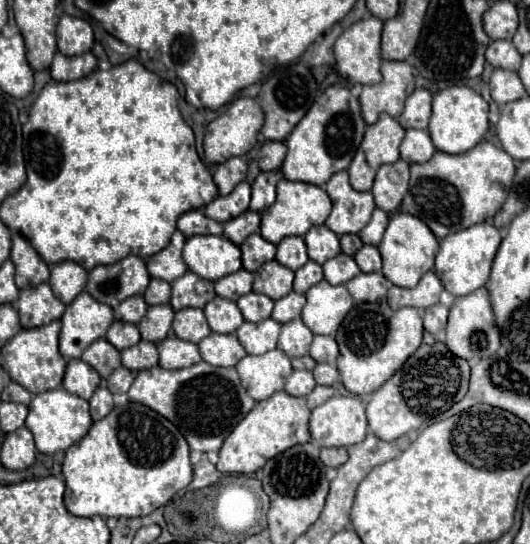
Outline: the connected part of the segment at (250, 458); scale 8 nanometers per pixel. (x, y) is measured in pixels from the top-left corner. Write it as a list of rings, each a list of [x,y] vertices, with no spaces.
[[[284,391],[274,393],[270,399],[258,401],[254,409],[234,427],[234,431],[226,437],[222,449],[220,449],[220,461],[216,465],[218,471],[222,473],[254,473],[264,463],[278,453],[300,445],[308,443],[310,429],[308,429],[308,419],[310,419],[310,409],[306,405],[306,397],[292,397]]]

